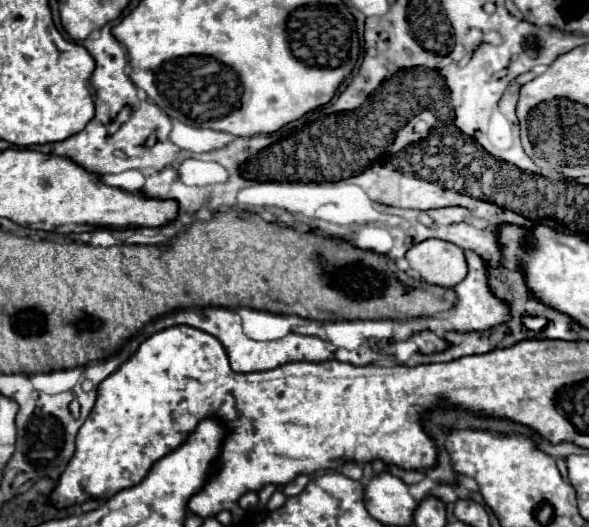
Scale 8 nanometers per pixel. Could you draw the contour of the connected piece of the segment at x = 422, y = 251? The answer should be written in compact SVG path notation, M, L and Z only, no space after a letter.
M426 239L408 249L406 259L426 283L454 287L466 277L464 251L442 239Z

